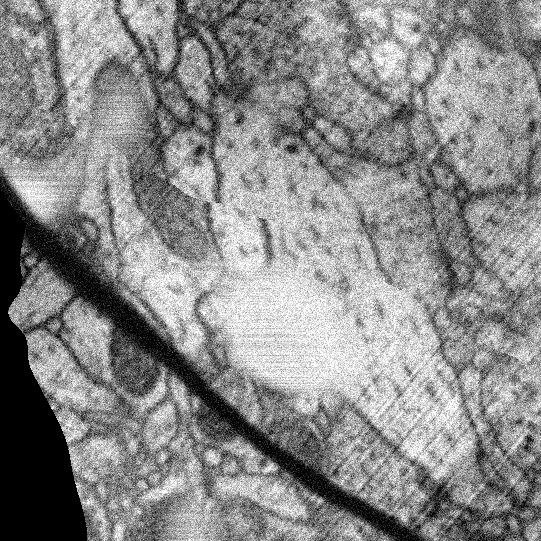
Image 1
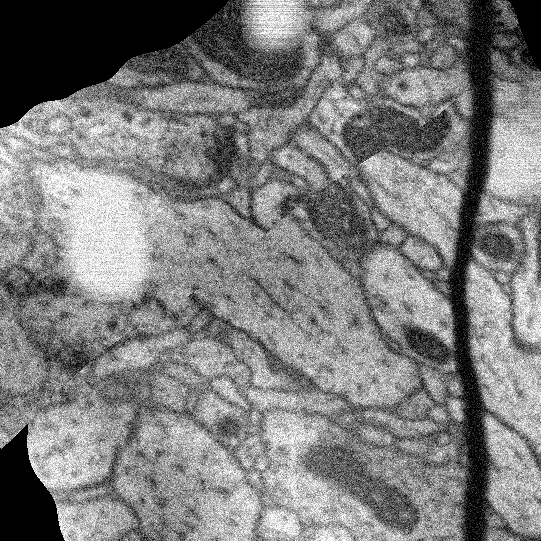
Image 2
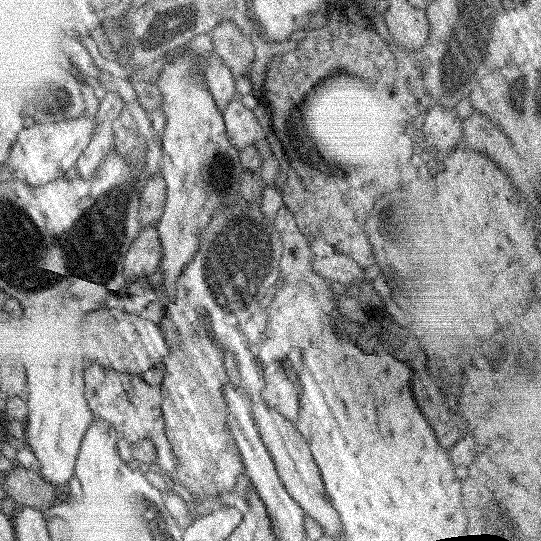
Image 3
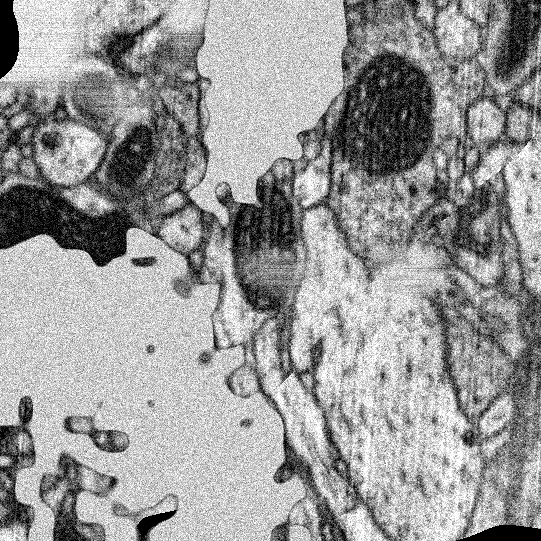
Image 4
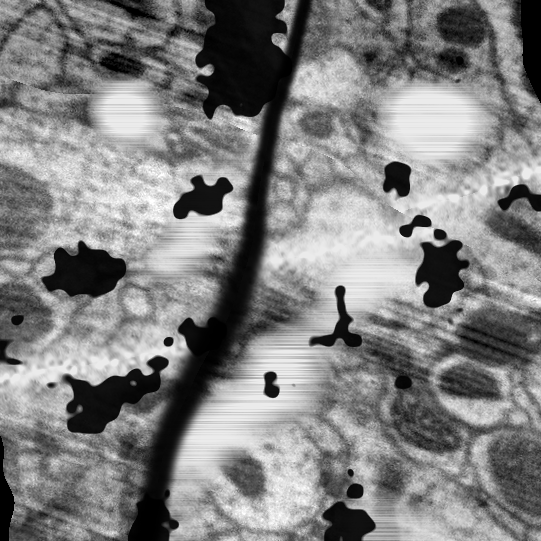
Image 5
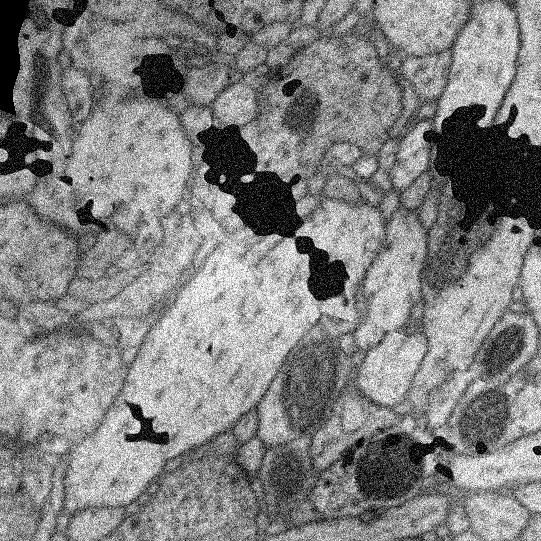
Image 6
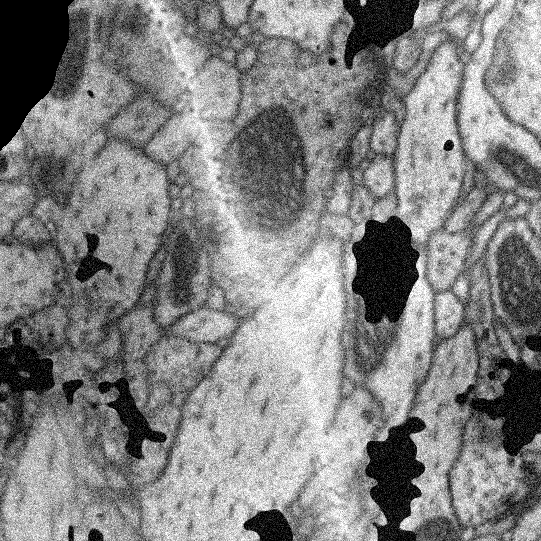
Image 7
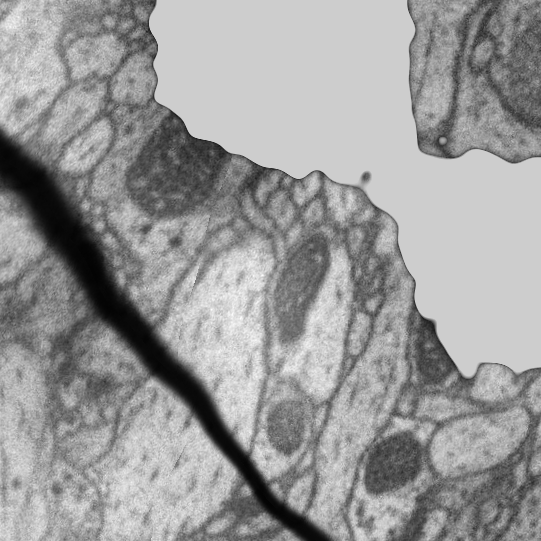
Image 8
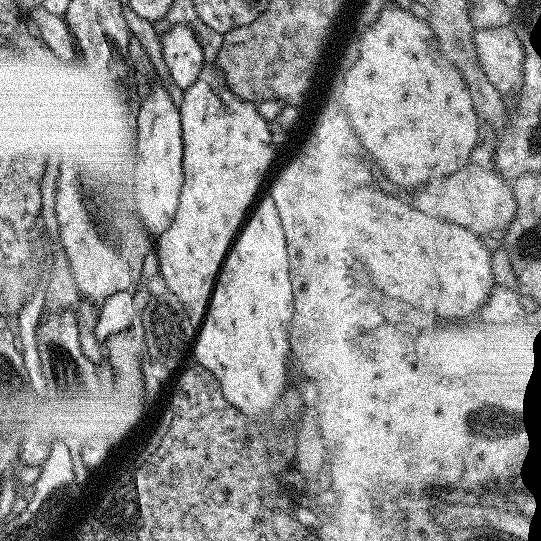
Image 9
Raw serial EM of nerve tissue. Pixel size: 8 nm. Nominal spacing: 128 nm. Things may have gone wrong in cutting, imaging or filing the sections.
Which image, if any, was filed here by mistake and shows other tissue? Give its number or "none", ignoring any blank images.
5

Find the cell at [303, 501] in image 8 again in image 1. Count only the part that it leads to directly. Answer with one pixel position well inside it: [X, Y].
[230, 394]

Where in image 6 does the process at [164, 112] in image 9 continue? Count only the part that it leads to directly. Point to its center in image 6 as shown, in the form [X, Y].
[393, 287]

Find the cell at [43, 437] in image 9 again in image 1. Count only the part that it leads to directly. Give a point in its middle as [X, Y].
[160, 426]

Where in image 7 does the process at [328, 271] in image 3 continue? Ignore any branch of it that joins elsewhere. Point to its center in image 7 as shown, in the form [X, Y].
[205, 325]

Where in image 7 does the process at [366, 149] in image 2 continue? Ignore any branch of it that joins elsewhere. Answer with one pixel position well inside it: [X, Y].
[477, 491]

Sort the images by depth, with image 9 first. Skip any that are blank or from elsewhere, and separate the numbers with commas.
9, 1, 6, 2, 8, 7, 4, 3

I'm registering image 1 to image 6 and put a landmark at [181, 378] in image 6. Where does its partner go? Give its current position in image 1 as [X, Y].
[404, 382]

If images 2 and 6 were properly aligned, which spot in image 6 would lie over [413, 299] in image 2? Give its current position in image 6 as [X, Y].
[393, 312]

